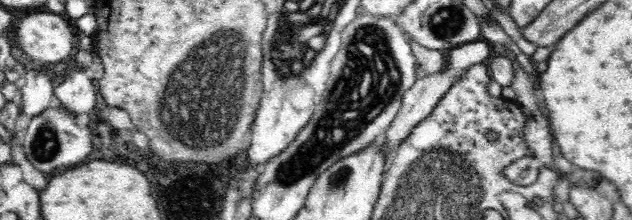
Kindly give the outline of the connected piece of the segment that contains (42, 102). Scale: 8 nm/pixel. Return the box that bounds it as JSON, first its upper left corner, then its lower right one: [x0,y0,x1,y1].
[20,71,55,121]

